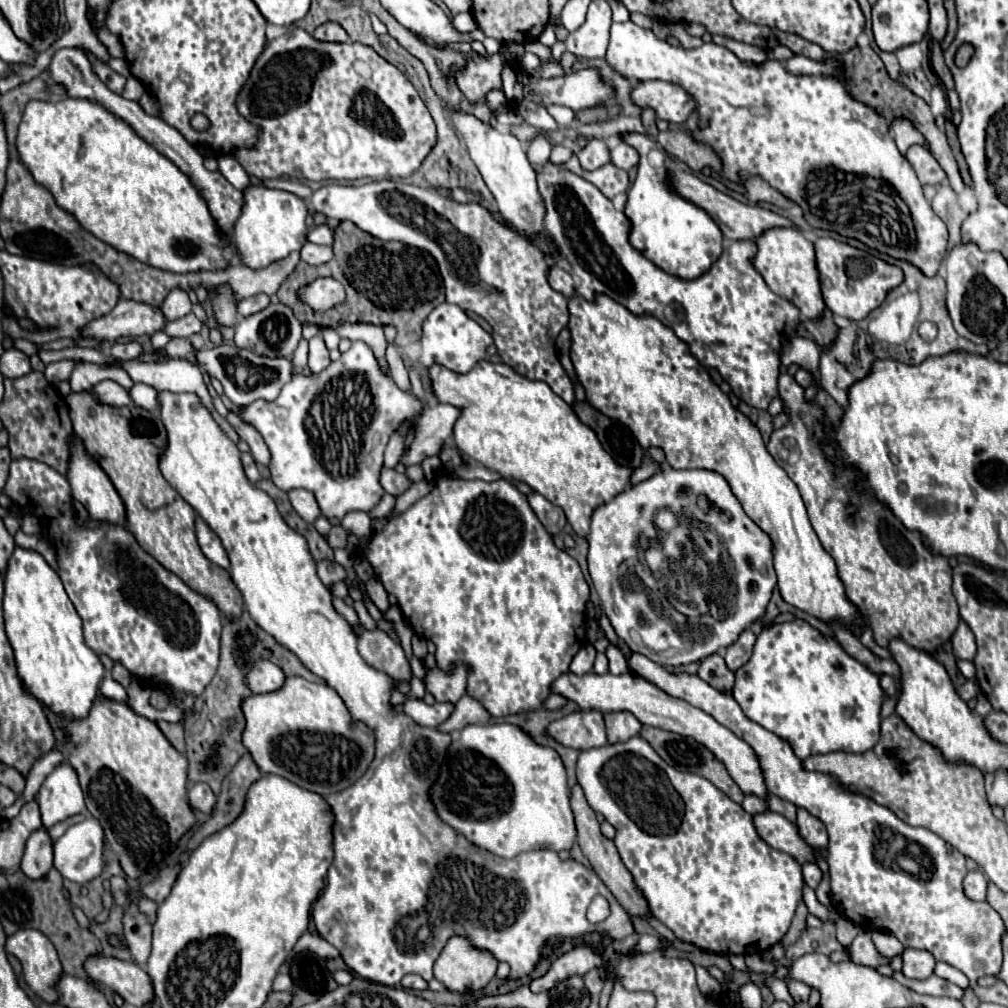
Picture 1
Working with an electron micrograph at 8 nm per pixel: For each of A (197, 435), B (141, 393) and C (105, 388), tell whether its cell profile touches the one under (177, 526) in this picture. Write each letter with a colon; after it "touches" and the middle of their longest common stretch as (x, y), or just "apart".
A: touches (160, 470)
B: touches (143, 407)
C: touches (107, 403)

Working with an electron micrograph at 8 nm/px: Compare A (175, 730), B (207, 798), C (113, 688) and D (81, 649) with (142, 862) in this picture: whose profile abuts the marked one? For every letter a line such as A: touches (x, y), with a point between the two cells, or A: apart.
A: touches (168, 739)
B: touches (188, 799)
C: touches (111, 699)
D: touches (87, 715)

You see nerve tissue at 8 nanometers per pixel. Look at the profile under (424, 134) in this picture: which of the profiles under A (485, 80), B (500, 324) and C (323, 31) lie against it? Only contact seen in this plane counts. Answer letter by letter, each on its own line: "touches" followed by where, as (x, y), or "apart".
A: apart
B: touches (390, 178)
C: touches (328, 41)

